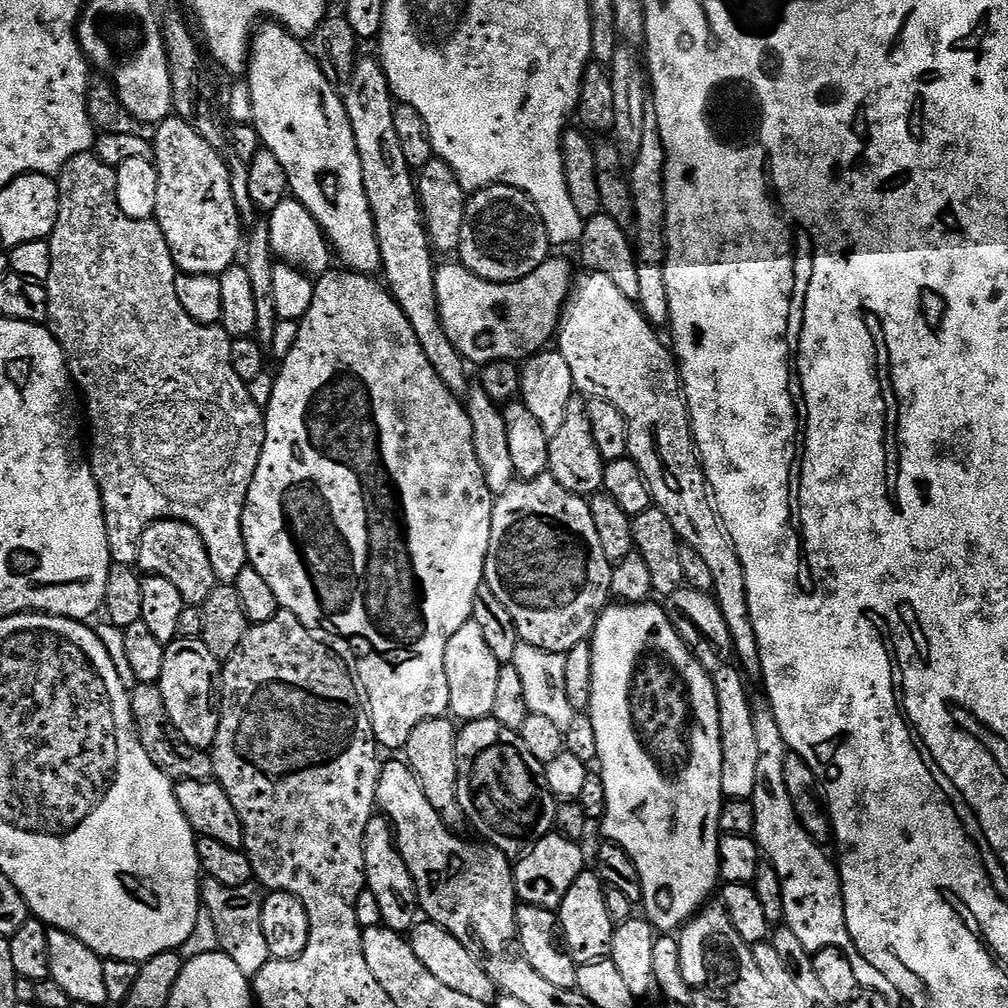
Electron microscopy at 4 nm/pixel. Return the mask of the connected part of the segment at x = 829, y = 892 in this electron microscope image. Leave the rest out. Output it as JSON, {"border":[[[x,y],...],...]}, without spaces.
{"border":[[[765,739],[760,746],[758,758],[758,782],[754,782],[754,794],[751,801],[756,815],[754,839],[760,846],[767,863],[774,866],[782,882],[784,895],[783,923],[794,932],[808,953],[815,954],[824,948],[836,948],[848,956],[850,966],[854,966],[861,989],[882,994],[890,1002],[897,994],[866,958],[856,950],[846,926],[846,910],[842,898],[840,873],[837,865],[828,861],[823,847],[812,840],[810,834],[801,826],[796,817],[794,806],[786,790],[786,778],[783,777],[783,762],[786,748],[779,739]]]}

